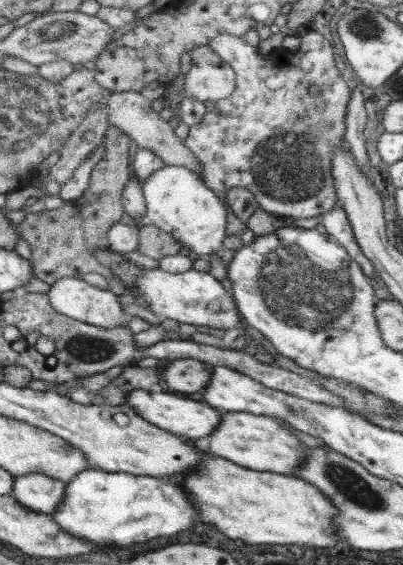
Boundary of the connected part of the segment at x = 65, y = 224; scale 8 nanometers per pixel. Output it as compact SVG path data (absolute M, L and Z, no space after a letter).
M112 124L108 126L103 143L105 154L93 168L89 188L83 192L83 196L65 203L63 208L57 208L57 210L46 209L37 214L27 213L18 224L18 232L29 243L32 252L30 261L33 277L53 285L60 278L81 279L88 272L99 273L107 279L108 290L119 298L127 291L127 288L110 268L103 266L96 259L94 252L97 249L110 248L109 230L118 224L125 214L122 198L125 186L133 178L131 155L134 151L134 143Z

